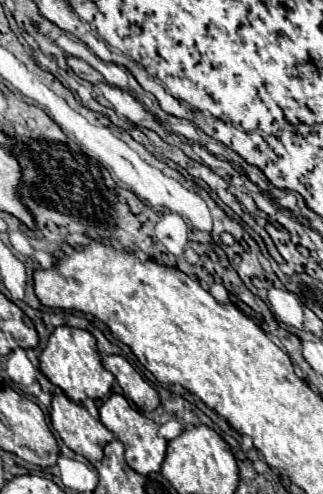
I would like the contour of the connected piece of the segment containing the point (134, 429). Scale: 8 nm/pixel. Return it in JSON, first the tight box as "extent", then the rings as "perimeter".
{"extent":[99,394,167,474],"perimeter":[[[111,394],[111,398],[99,408],[99,414],[101,414],[101,422],[111,432],[115,432],[115,436],[123,442],[125,460],[135,472],[151,474],[151,472],[161,470],[161,464],[163,464],[165,454],[167,454],[167,440],[163,436],[159,436],[159,424],[155,424],[145,414],[141,414],[137,408],[133,408],[127,402],[127,398],[121,394]]]}

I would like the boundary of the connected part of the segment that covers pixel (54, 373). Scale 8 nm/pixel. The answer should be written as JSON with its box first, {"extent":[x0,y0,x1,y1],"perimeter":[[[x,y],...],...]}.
{"extent":[39,326,115,402],"perimeter":[[[59,326],[53,330],[43,354],[39,356],[39,368],[49,378],[49,382],[59,386],[75,402],[83,402],[87,398],[91,400],[107,398],[115,380],[115,376],[101,364],[99,352],[95,348],[95,338],[87,330],[71,326]]]}

